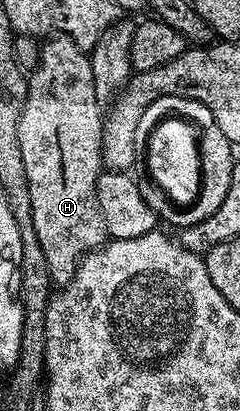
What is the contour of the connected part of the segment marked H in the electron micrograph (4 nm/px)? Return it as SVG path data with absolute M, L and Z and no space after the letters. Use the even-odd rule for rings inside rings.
M58 35L51 36L49 38L51 41L41 46L38 65L29 74L18 138L32 203L32 227L36 231L36 239L40 239L40 251L44 251L44 259L48 259L51 282L61 287L74 278L82 258L106 244L108 234L104 215L100 211L100 203L96 199L98 176L104 172L102 160L104 109L96 99L92 63L87 50L85 48L82 50L72 38L56 36Z

